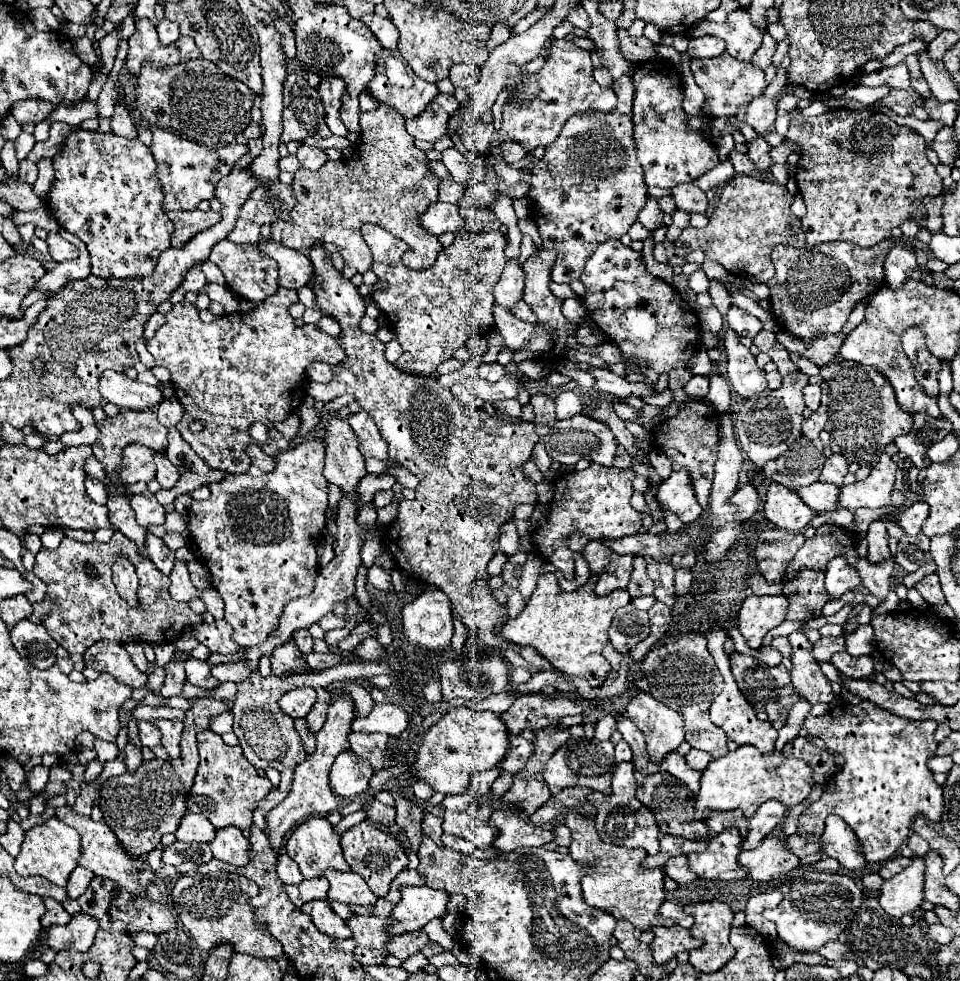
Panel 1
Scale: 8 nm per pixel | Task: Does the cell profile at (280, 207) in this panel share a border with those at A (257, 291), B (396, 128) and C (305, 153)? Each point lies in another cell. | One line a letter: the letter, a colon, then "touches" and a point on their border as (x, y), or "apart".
A: touches (240, 243)
B: touches (290, 211)
C: apart

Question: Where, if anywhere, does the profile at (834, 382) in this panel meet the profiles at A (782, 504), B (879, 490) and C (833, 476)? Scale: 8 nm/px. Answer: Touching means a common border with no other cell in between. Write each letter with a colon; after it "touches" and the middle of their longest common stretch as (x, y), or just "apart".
A: apart
B: touches (877, 461)
C: touches (844, 457)

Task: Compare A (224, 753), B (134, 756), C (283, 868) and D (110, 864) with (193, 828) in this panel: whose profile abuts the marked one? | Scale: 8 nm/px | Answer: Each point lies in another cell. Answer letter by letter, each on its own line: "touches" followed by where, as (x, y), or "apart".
A: touches (204, 816)
B: apart
C: apart
D: apart

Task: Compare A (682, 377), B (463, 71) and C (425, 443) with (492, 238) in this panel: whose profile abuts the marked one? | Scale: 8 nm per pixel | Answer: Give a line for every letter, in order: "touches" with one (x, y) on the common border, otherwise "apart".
A: apart
B: apart
C: touches (412, 373)

